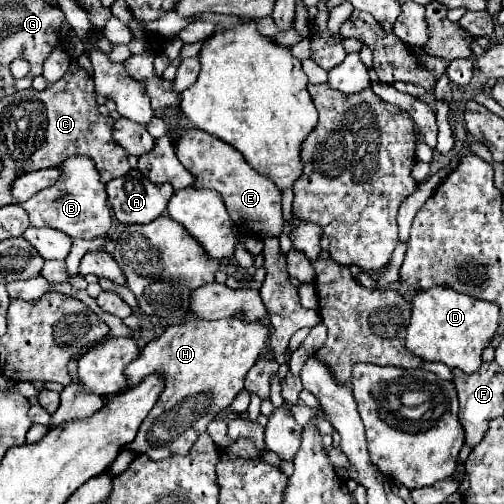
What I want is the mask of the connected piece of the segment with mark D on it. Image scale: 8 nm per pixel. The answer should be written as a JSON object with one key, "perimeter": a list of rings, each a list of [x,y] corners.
{"perimeter":[[[431,287],[419,291],[413,301],[411,323],[407,327],[407,349],[419,355],[423,361],[439,361],[449,369],[461,369],[475,373],[483,359],[483,351],[495,337],[499,327],[499,307],[487,301],[475,301],[473,297],[453,293],[453,289]]]}

